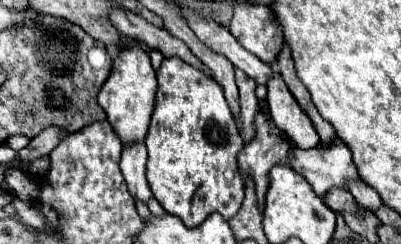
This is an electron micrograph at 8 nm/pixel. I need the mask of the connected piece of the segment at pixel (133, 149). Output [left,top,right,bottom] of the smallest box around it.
[120,143,154,205]

